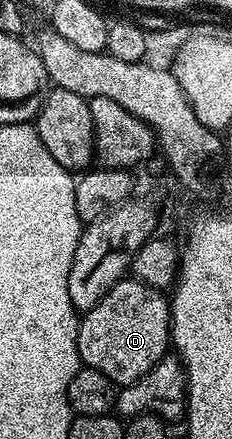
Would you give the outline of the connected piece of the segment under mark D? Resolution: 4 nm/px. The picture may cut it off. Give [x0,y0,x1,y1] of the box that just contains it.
[77,278,171,386]

